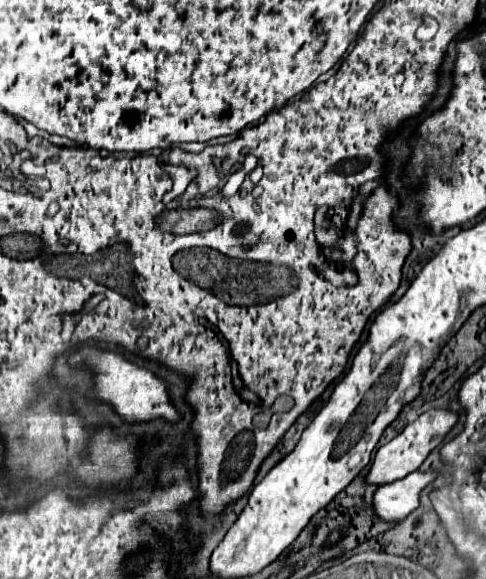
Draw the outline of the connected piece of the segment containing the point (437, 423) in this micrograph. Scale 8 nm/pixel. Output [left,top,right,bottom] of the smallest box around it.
[367,408,459,486]

